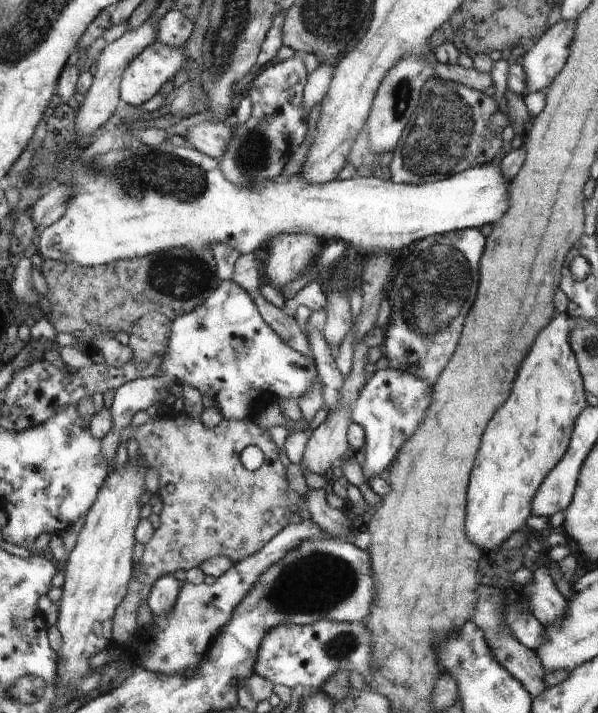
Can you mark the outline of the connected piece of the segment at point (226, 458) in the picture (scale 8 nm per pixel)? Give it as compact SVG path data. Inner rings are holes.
M173 409L160 415L160 418L149 420L144 426L133 430L125 428L121 434L121 442L127 439L130 447L138 450L140 459L147 468L154 470L154 488L164 500L164 508L160 517L160 527L154 531L152 539L146 543L140 564L141 569L135 570L135 579L129 584L129 592L125 600L117 609L114 617L114 640L116 648L123 651L128 649L135 641L137 633L136 624L137 608L141 598L148 598L149 590L154 586L158 577L174 573L176 570L190 570L200 566L212 557L226 557L234 564L244 561L246 557L260 552L288 525L284 518L284 512L288 508L286 504L286 475L284 464L280 462L276 444L270 440L270 433L258 425L252 418L236 420L223 419L220 425L214 428L204 426L202 421L193 420L188 414L186 418L177 415ZM246 446L258 446L264 454L262 468L248 470L240 461L240 452ZM270 511L272 520L270 523L263 516Z

